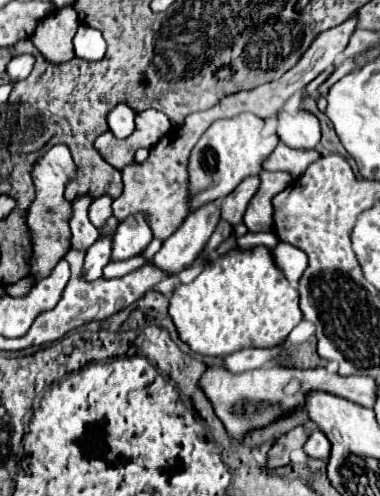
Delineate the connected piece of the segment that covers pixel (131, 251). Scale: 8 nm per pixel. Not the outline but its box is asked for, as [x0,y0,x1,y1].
[111,211,153,259]

